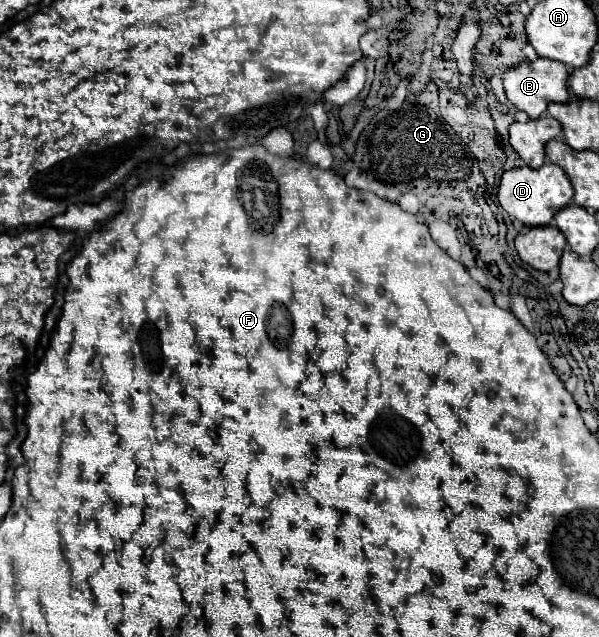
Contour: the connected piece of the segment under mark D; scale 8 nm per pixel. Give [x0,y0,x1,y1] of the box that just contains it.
[498,162,574,228]

